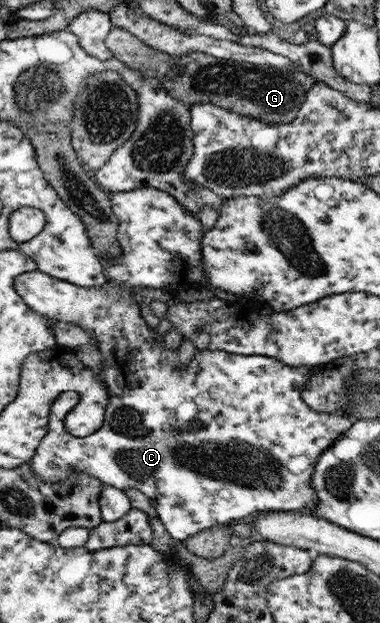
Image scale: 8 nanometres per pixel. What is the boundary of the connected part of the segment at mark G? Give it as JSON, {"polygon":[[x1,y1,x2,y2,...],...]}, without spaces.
{"polygon":[[112,27,105,39,106,48,112,52,116,62,141,73,141,81,158,79,170,93,184,105,214,104,242,117,250,117,264,123,284,125,292,123,299,116,305,103,312,79,300,73,290,73,268,65,253,65,228,59,217,59,210,54,192,51,184,57,174,57,153,49,139,37,121,27]]}

